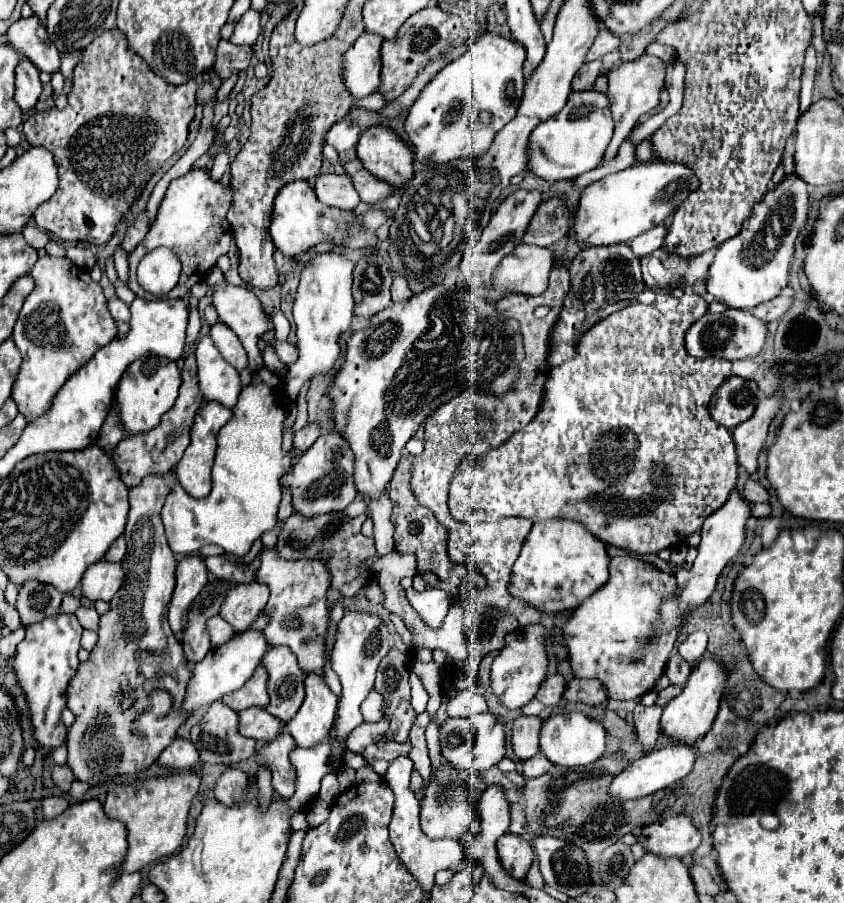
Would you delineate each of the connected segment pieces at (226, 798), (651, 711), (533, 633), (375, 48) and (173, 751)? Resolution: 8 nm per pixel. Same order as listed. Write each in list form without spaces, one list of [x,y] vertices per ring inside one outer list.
[[[228,767],[216,781],[216,787],[214,787],[216,799],[224,805],[238,803],[246,791],[246,785],[248,785],[248,775],[240,769]]]
[[[638,703],[634,709],[634,729],[644,751],[654,749],[660,737],[660,715],[662,715],[662,707],[656,705],[644,707]]]
[[[540,625],[516,629],[506,639],[506,647],[496,655],[492,669],[490,669],[490,687],[494,695],[502,701],[508,709],[520,709],[530,699],[534,699],[536,691],[540,689],[540,683],[546,677],[546,651],[544,651],[544,629]]]
[[[364,31],[344,53],[342,79],[354,99],[368,97],[380,85],[380,47],[382,37]]]
[[[176,737],[176,741],[170,747],[166,747],[162,751],[162,755],[158,757],[158,765],[164,769],[170,769],[170,771],[192,767],[198,761],[200,761],[200,757],[198,757],[196,747],[190,741],[180,739],[180,737]]]

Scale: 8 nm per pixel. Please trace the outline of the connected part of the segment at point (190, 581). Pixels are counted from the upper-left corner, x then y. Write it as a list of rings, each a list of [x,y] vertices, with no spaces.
[[[188,555],[180,559],[176,567],[176,589],[172,593],[172,601],[168,607],[168,623],[176,635],[184,631],[188,607],[202,591],[206,581],[208,581],[208,571],[200,555]]]

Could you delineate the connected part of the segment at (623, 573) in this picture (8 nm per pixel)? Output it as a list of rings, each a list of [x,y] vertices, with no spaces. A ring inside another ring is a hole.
[[[630,555],[612,557],[610,577],[606,585],[590,595],[584,603],[580,603],[574,609],[572,617],[562,625],[562,635],[574,677],[598,679],[606,687],[608,699],[616,701],[638,699],[640,695],[650,691],[656,679],[664,673],[664,665],[672,653],[676,635],[664,635],[664,639],[656,643],[656,651],[652,651],[652,655],[648,655],[644,663],[628,663],[628,659],[632,651],[640,647],[640,639],[644,639],[648,623],[656,619],[660,599],[664,599],[664,595],[672,595],[674,589],[674,575],[658,571],[654,565]]]

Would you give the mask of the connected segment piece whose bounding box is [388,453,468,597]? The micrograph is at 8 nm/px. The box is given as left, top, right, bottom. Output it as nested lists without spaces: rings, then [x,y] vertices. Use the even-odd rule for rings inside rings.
[[[404,453],[404,457],[400,459],[398,469],[396,469],[396,473],[388,485],[390,501],[394,505],[392,507],[392,523],[394,523],[396,551],[416,555],[416,571],[426,581],[428,587],[440,587],[448,595],[458,597],[458,593],[460,593],[458,587],[460,587],[464,575],[468,573],[468,565],[456,565],[450,561],[448,549],[446,549],[446,543],[448,543],[446,527],[442,527],[438,523],[438,519],[434,517],[434,513],[428,507],[422,507],[420,503],[416,503],[416,499],[410,491],[410,475],[408,475],[410,465],[412,465],[412,455]]]

